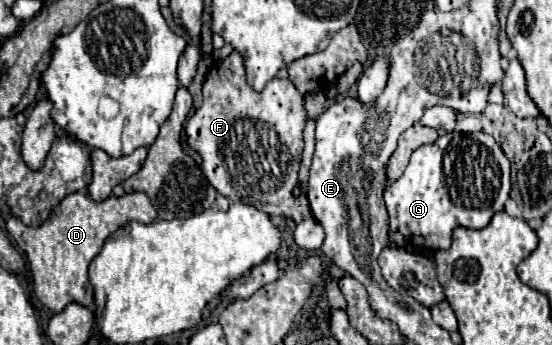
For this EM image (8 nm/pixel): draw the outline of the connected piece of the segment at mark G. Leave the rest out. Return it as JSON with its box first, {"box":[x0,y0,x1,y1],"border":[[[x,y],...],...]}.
{"box":[385,132,509,250],"border":[[[449,132],[433,144],[417,148],[403,176],[385,188],[391,232],[401,230],[415,246],[445,250],[451,246],[451,232],[457,226],[485,228],[493,214],[503,210],[509,196],[509,166],[497,140],[485,132]]]}

